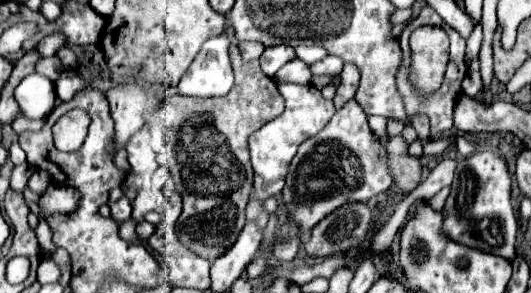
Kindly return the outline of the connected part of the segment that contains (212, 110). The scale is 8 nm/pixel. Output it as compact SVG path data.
M236 41L230 45L230 61L234 69L234 87L224 97L214 99L200 99L200 97L186 97L186 95L174 95L166 97L160 109L160 131L166 139L166 135L174 135L174 141L164 141L164 145L170 149L170 171L178 177L172 177L176 183L176 191L182 197L182 213L178 217L178 239L182 245L186 245L190 251L194 251L200 257L206 257L214 261L218 253L224 253L232 241L236 241L240 229L246 223L246 203L252 193L254 183L254 169L250 165L250 149L248 139L254 131L264 127L268 121L276 119L284 111L284 99L276 87L276 83L266 77L260 69L258 61L244 61L240 57Z

